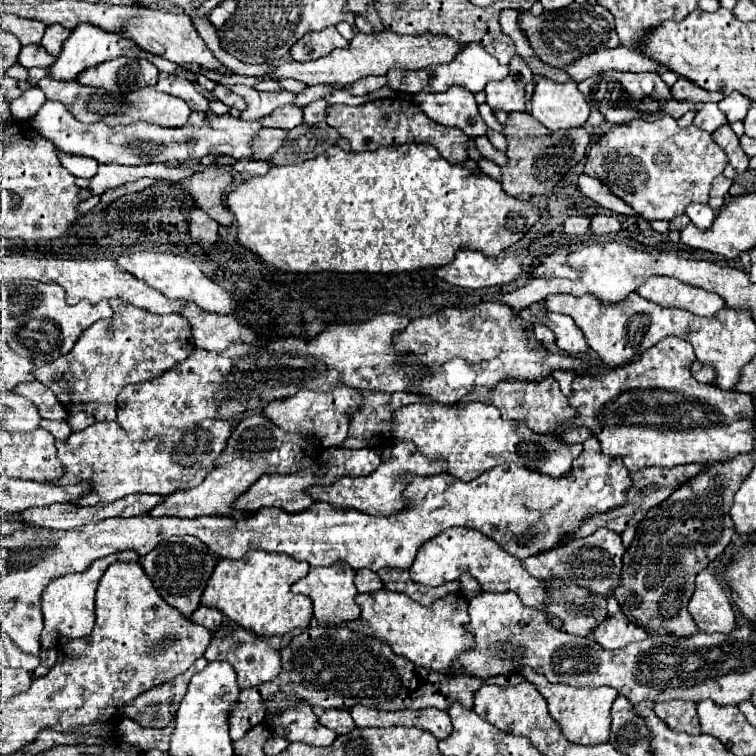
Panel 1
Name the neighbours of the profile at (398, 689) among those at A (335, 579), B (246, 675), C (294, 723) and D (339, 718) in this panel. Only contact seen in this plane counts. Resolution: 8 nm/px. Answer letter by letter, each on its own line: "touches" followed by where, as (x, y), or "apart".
A: touches (329, 625)
B: touches (269, 680)
C: touches (309, 704)
D: touches (335, 708)

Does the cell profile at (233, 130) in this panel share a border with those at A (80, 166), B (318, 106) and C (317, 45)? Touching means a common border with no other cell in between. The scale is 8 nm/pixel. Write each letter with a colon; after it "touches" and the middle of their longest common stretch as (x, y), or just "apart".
A: touches (78, 154)
B: apart
C: apart

